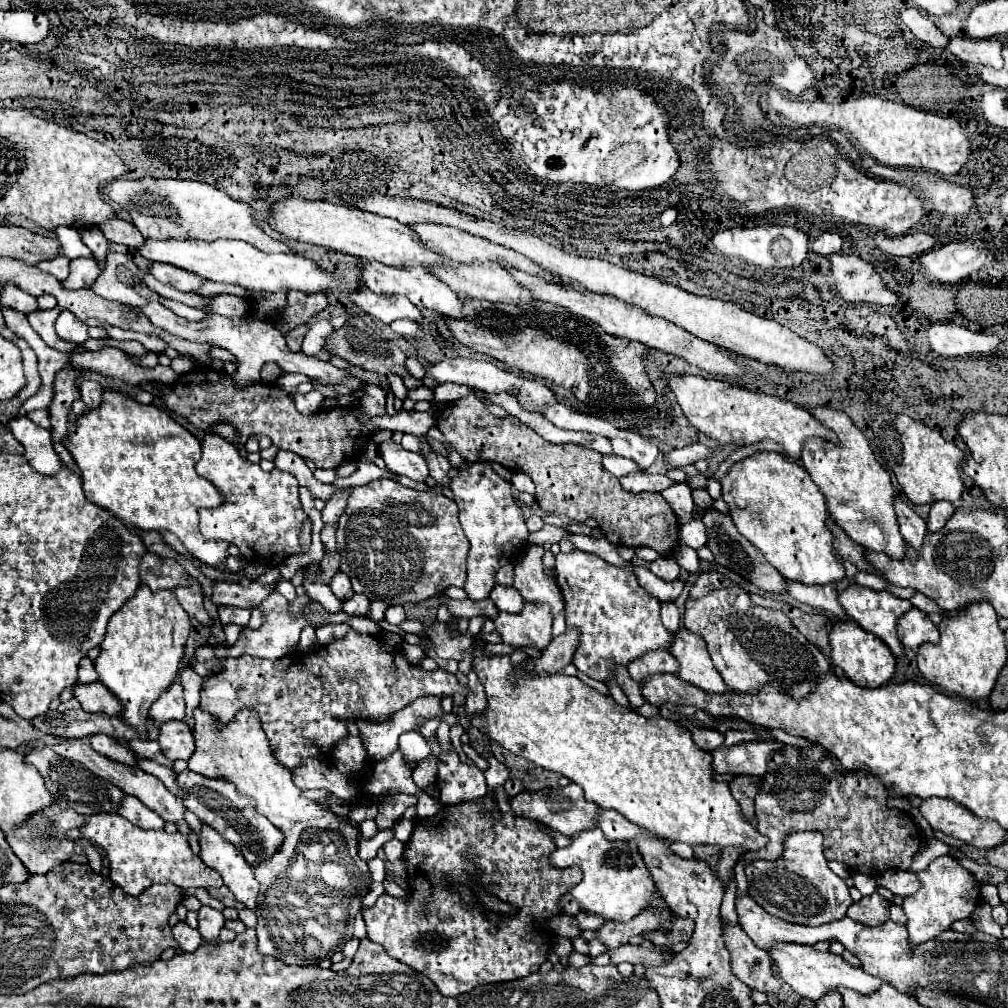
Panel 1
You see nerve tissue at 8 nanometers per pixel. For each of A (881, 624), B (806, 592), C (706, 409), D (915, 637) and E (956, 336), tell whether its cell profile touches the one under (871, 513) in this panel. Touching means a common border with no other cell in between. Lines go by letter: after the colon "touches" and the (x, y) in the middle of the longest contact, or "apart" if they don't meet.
A: apart
B: apart
C: touches (819, 436)
D: apart
E: apart

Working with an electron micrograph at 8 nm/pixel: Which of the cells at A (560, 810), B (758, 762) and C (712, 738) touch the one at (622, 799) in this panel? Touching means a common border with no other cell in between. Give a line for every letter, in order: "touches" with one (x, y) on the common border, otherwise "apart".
A: touches (584, 795)
B: touches (711, 763)
C: touches (694, 743)

